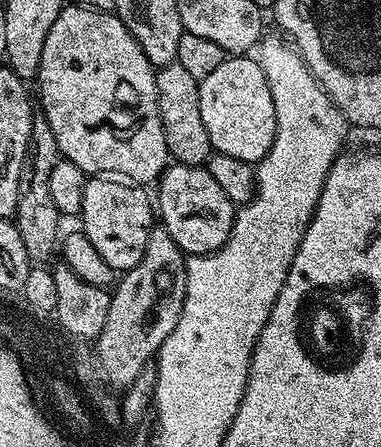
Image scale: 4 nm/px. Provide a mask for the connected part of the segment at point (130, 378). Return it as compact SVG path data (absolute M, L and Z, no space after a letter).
M161 226L151 228L148 234L148 246L144 246L144 258L136 262L127 272L121 273L115 283L108 306L108 318L104 318L104 330L100 330L96 341L96 361L109 387L114 390L125 390L136 382L141 372L157 357L162 344L176 330L176 322L180 322L180 310L184 306L186 293L186 262L187 257L172 242L172 234Z

